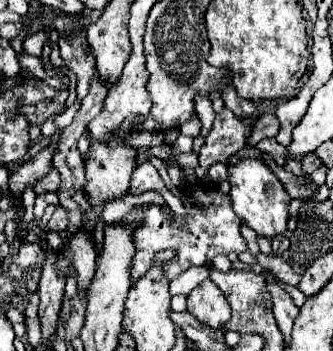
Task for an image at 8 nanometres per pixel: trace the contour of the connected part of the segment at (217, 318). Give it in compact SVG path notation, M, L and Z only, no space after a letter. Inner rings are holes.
M207 278L187 296L187 310L205 326L221 330L227 318L231 318L231 308L225 294Z

